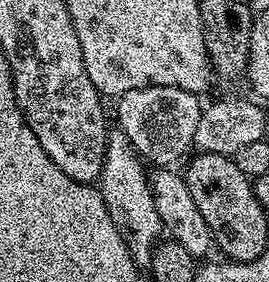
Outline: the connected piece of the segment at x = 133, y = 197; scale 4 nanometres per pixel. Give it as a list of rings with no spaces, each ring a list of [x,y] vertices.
[[[120,129],[108,130],[107,148],[97,186],[105,201],[105,209],[109,209],[109,217],[113,217],[113,225],[117,225],[131,256],[140,265],[150,264],[151,252],[155,250],[155,244],[160,242],[161,232],[164,230],[157,205],[153,201],[149,171],[146,169],[148,170],[144,160],[129,141],[129,137],[125,137]]]

